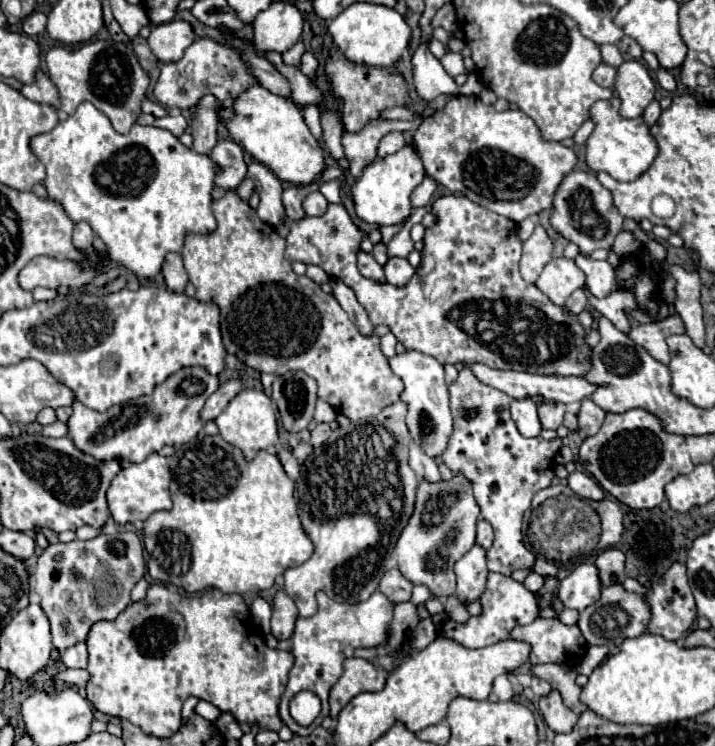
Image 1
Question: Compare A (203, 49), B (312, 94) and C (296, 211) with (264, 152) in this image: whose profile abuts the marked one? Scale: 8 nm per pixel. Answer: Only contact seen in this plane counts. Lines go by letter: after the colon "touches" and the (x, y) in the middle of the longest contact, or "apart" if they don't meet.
A: touches (236, 99)
B: touches (297, 104)
C: touches (302, 185)

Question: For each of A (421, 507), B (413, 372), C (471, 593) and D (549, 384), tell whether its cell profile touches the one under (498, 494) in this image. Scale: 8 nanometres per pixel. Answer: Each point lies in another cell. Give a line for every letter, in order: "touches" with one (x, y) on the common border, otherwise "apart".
A: touches (472, 490)
B: touches (451, 418)
C: touches (486, 560)
D: touches (486, 383)

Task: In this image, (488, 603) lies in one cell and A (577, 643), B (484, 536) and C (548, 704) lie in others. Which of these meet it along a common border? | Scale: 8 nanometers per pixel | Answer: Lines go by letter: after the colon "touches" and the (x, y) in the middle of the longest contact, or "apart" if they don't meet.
A: touches (523, 624)
B: apart
C: apart

